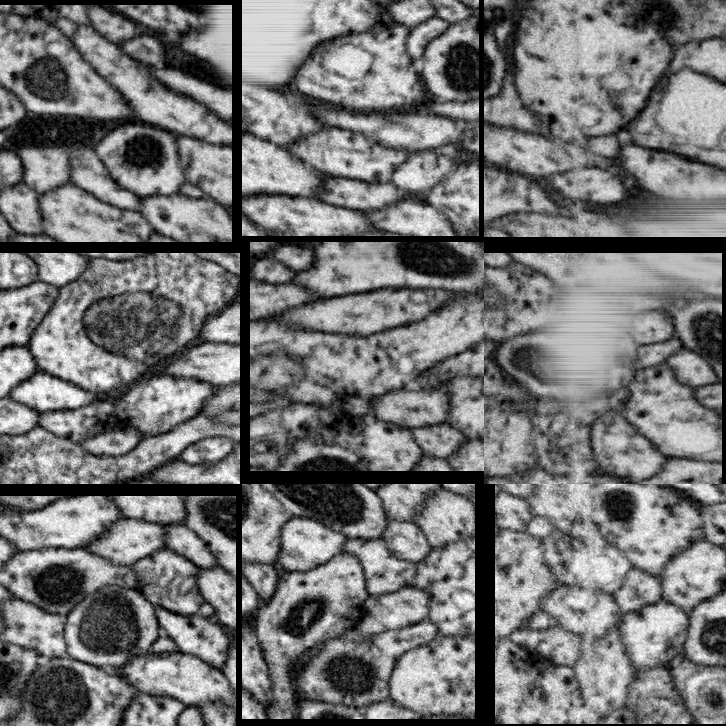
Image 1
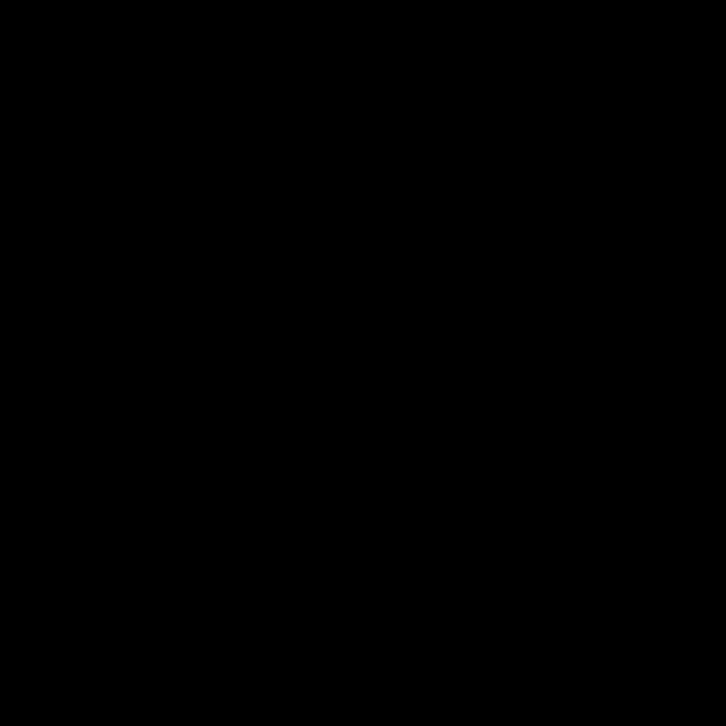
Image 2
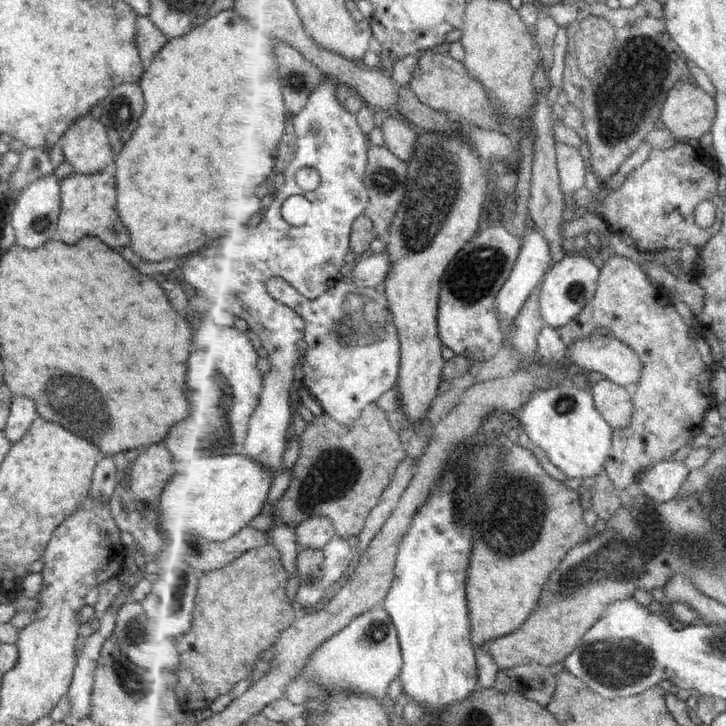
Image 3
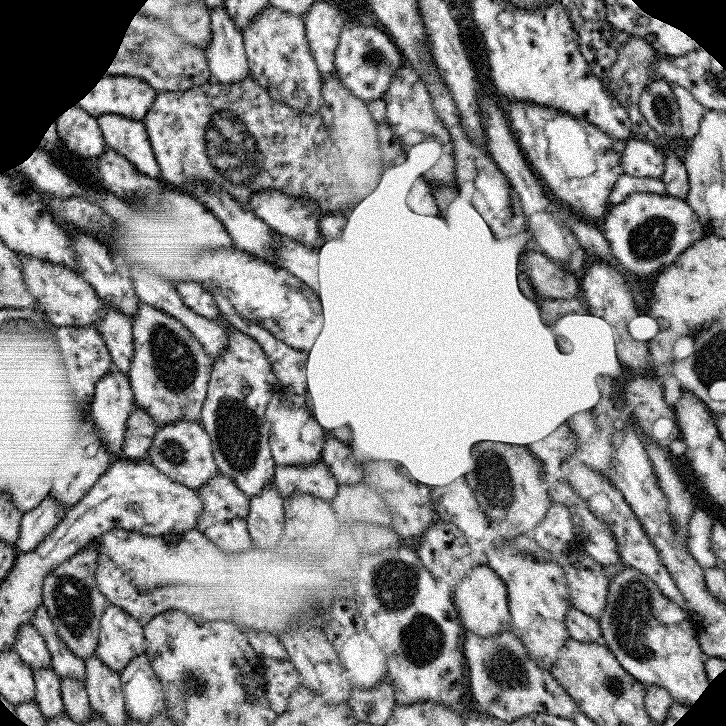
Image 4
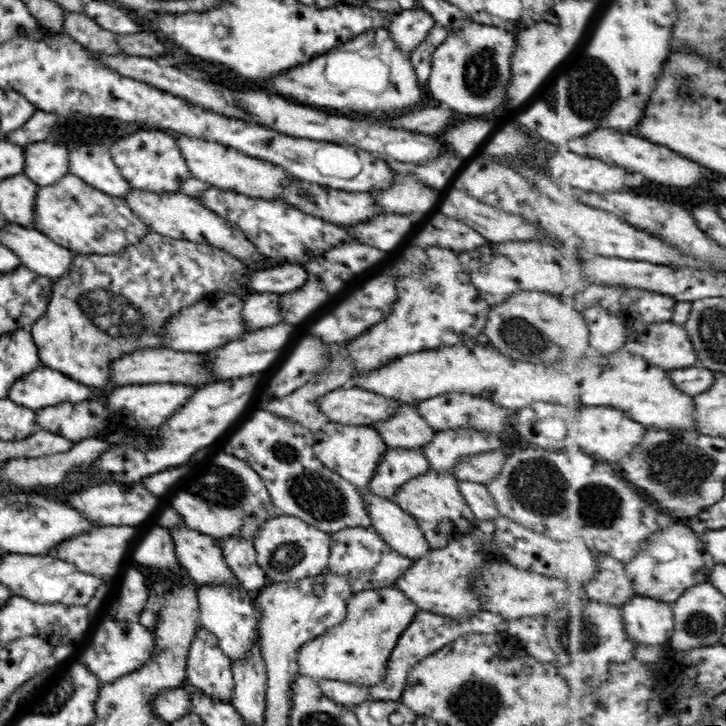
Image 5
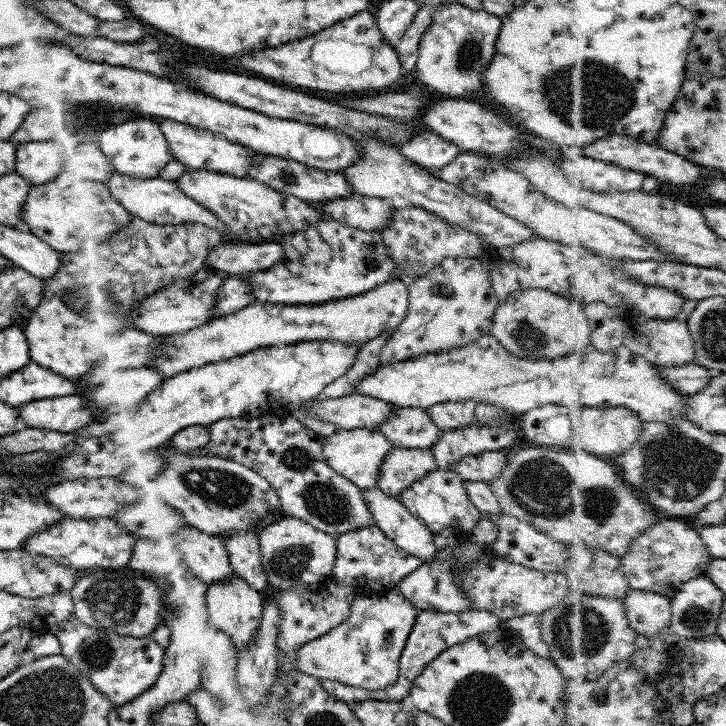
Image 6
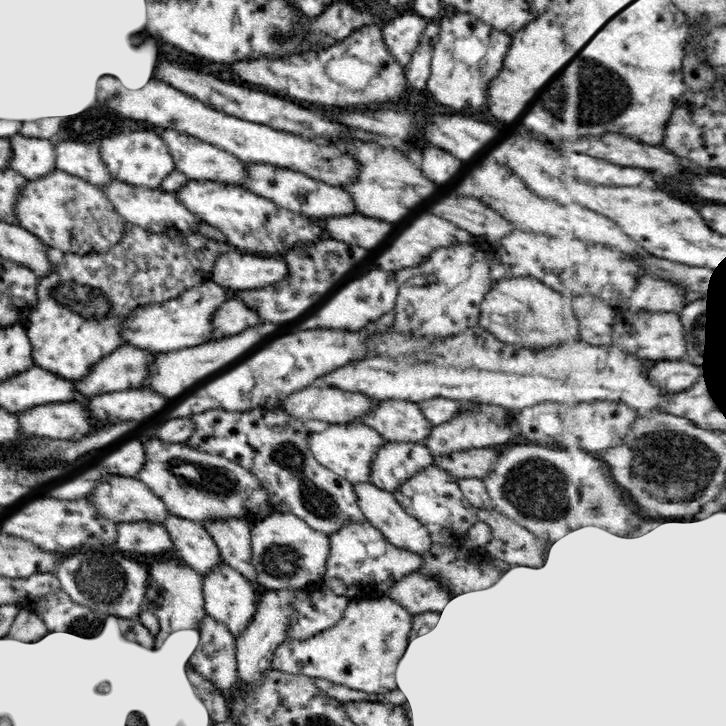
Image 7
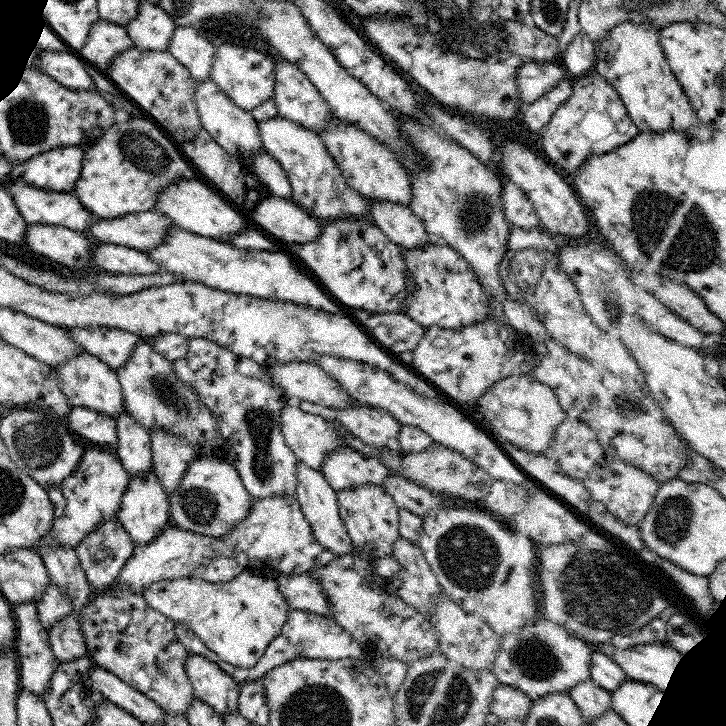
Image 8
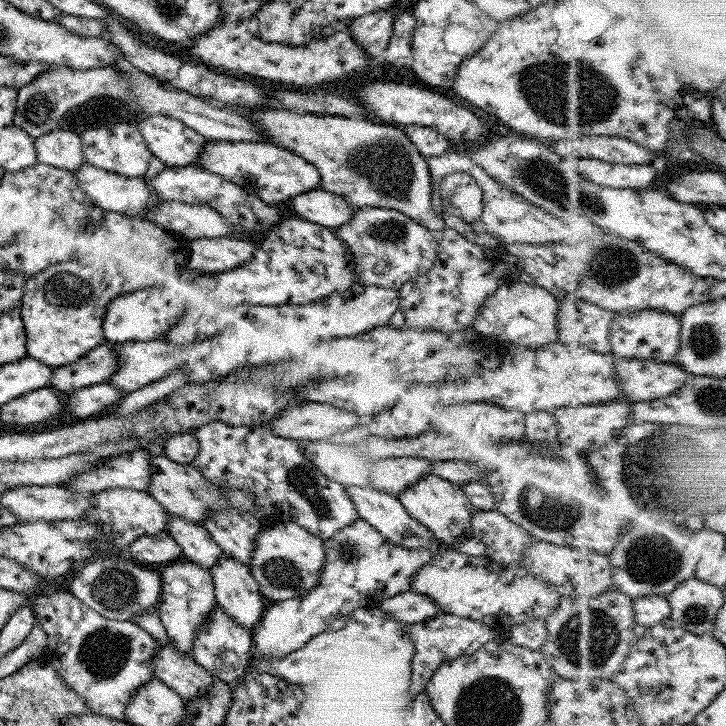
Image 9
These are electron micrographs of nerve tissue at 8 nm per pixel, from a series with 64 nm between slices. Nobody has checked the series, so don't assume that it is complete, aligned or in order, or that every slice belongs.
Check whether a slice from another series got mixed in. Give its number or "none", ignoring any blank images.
3

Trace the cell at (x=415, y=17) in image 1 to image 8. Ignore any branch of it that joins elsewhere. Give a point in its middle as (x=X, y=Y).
(x=534, y=79)

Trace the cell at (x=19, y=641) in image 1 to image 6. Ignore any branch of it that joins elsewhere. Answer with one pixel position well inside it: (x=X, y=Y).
(x=2, y=611)

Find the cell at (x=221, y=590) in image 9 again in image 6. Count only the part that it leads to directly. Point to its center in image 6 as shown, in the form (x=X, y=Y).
(x=233, y=606)

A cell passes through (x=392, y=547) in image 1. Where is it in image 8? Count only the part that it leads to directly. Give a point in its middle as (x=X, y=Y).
(x=317, y=500)

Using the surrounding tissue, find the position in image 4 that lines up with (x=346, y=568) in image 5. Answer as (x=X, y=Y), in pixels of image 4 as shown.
(x=202, y=503)

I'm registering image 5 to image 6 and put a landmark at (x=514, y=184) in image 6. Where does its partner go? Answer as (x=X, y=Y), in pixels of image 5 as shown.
(x=504, y=180)

